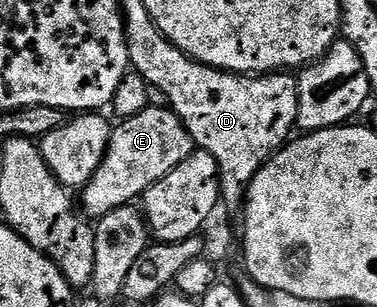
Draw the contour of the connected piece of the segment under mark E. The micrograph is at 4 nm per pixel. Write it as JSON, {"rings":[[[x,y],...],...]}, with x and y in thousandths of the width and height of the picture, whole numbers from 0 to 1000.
{"rings":[[[393,349],[371,371],[321,394],[294,427],[281,511],[265,528],[255,567],[244,567],[225,612],[215,616],[215,687],[231,707],[268,710],[297,684],[353,668],[363,638],[369,648],[416,586],[477,541],[477,528],[488,528],[515,492],[515,453],[448,349]]]}

